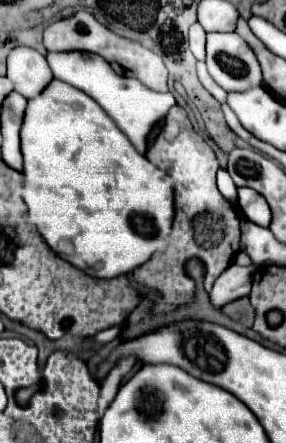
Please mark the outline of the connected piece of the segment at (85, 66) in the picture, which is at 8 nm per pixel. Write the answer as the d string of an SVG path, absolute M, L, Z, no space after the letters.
M64 51L64 53L48 53L46 61L56 79L90 95L114 119L114 123L120 127L120 131L132 141L136 151L142 155L146 153L146 135L152 129L152 125L158 119L162 119L170 107L176 105L174 95L170 91L158 93L158 91L142 85L134 77L118 75L110 67L110 63L106 59L102 59L100 55L86 53L86 51Z

